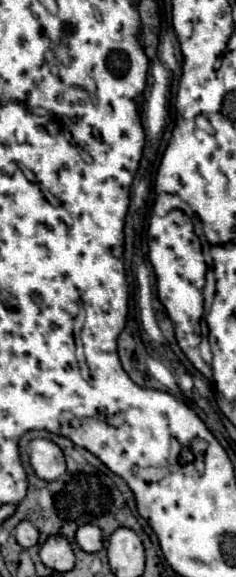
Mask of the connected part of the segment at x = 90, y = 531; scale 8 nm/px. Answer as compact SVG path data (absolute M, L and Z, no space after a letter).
M82 525L76 531L76 543L86 553L98 553L104 547L102 545L102 533L96 525Z

